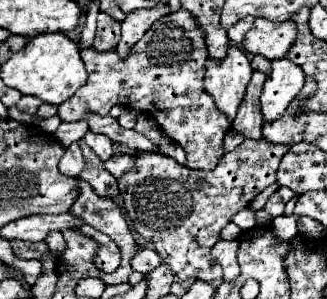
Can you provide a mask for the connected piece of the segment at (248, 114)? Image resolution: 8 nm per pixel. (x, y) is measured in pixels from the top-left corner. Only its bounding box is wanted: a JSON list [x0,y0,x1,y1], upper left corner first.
[233,72,267,138]

